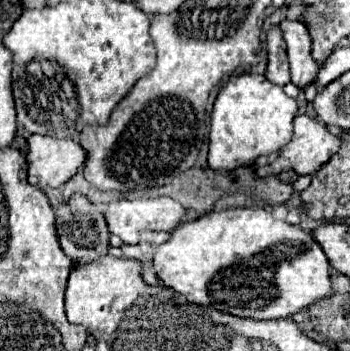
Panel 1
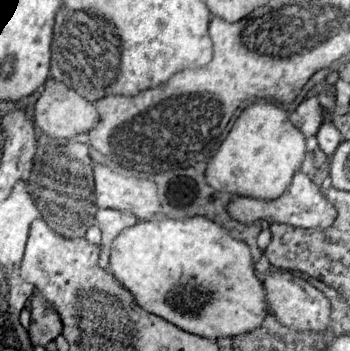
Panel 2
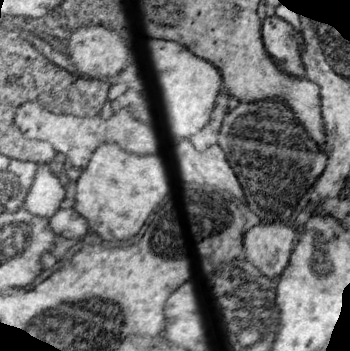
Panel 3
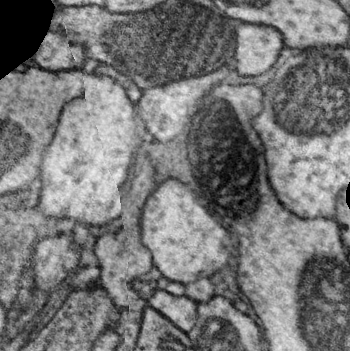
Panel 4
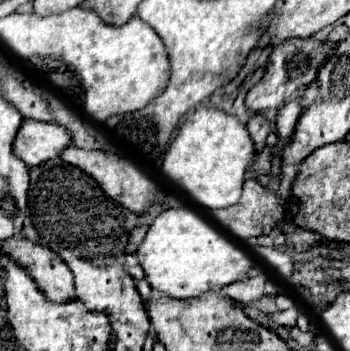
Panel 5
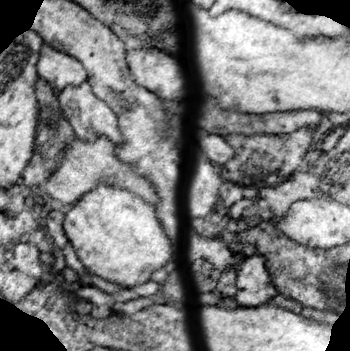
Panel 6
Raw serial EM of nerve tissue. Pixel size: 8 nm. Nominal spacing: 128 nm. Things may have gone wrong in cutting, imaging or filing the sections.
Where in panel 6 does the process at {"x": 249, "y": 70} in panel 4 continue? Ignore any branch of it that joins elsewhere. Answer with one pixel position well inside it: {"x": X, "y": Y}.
{"x": 54, "y": 67}

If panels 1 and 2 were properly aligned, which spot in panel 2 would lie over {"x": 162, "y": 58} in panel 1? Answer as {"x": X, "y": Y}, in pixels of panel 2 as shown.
{"x": 207, "y": 62}

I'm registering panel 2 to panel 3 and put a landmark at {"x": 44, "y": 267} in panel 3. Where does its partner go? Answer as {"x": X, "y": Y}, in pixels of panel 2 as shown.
{"x": 326, "y": 81}

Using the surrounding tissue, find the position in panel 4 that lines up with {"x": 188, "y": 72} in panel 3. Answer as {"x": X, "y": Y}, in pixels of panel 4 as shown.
{"x": 74, "y": 135}

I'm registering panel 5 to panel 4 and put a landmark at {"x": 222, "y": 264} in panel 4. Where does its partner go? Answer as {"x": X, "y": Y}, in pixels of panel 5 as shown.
{"x": 222, "y": 104}

